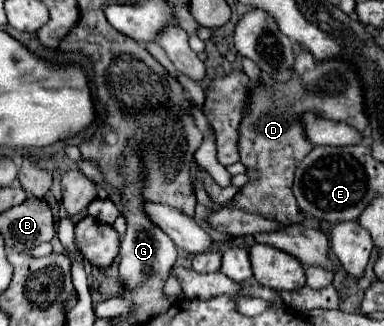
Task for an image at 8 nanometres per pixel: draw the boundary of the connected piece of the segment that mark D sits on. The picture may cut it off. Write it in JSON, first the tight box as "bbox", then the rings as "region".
{"bbox":[234,51,368,223],"region":[[[296,51],[296,73],[290,83],[274,83],[268,75],[250,93],[250,105],[246,117],[240,123],[240,161],[252,171],[252,185],[240,189],[234,195],[234,207],[280,221],[280,223],[302,223],[304,215],[292,195],[292,181],[298,163],[310,153],[312,145],[302,133],[298,113],[312,111],[324,119],[344,121],[358,133],[368,131],[368,119],[364,115],[362,85],[358,75],[344,61],[322,61],[318,63],[310,53]]]}

